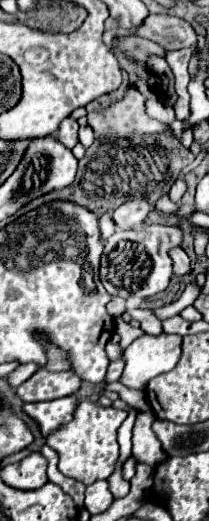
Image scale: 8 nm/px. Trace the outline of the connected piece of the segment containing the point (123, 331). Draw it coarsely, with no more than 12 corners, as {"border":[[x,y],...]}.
{"border":[[121,316],[114,319],[114,332],[120,336],[123,352],[132,341],[144,334],[140,327],[127,325]]}

